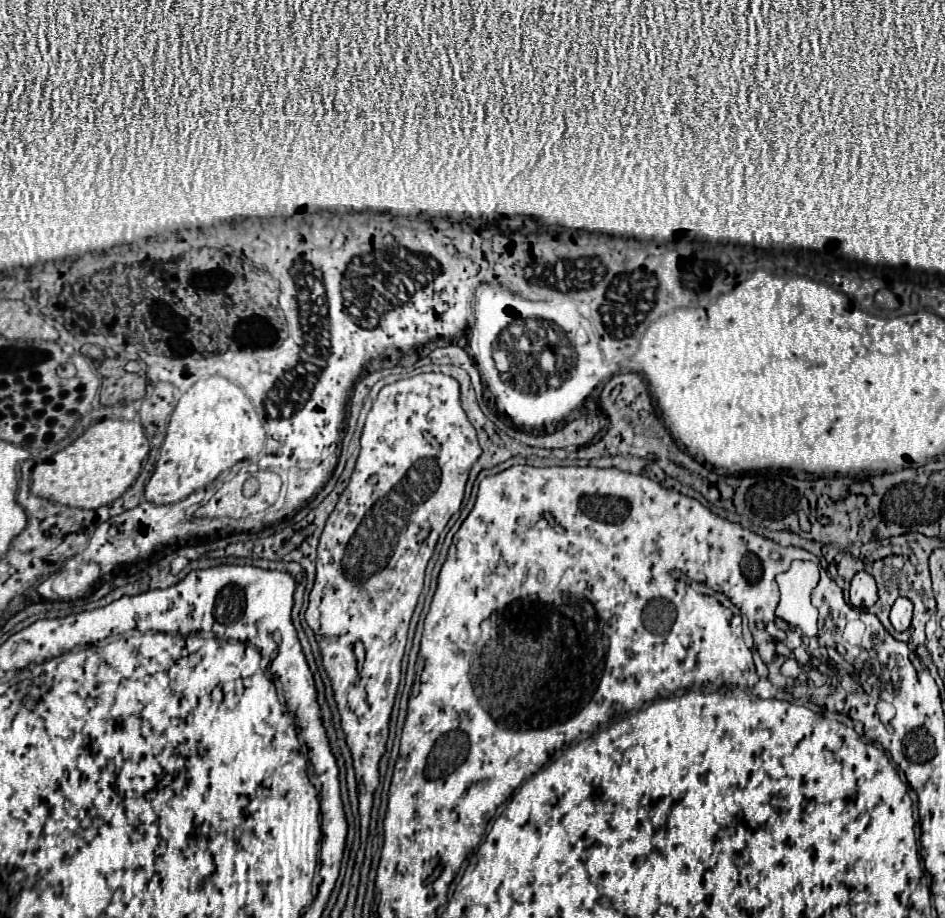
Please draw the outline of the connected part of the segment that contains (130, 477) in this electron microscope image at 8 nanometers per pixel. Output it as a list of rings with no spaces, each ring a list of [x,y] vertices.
[[[101,419],[85,429],[85,433],[77,437],[69,447],[33,467],[31,493],[53,503],[79,509],[97,509],[101,505],[109,505],[121,497],[121,493],[125,493],[137,479],[149,449],[151,443],[145,437],[139,421]]]

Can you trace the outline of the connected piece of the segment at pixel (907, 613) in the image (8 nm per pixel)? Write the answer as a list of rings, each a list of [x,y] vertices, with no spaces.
[[[899,597],[891,607],[889,621],[895,631],[905,631],[911,625],[911,615],[913,615],[913,603],[905,597]]]

